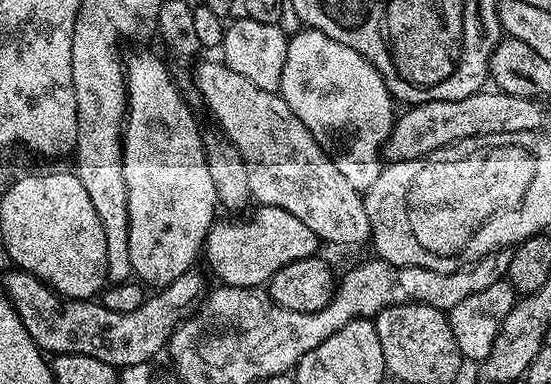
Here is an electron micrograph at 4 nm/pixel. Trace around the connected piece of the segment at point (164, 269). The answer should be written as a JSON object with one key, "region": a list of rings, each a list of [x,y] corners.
{"region":[[[137,55],[128,60],[125,63],[125,93],[127,114],[121,160],[127,181],[131,265],[133,275],[146,288],[160,289],[171,285],[175,277],[183,277],[183,273],[194,270],[196,263],[193,262],[202,254],[205,238],[219,215],[216,187],[208,173],[203,131],[201,127],[197,128],[194,108],[185,102],[182,88],[173,84],[164,61],[153,55]]]}

